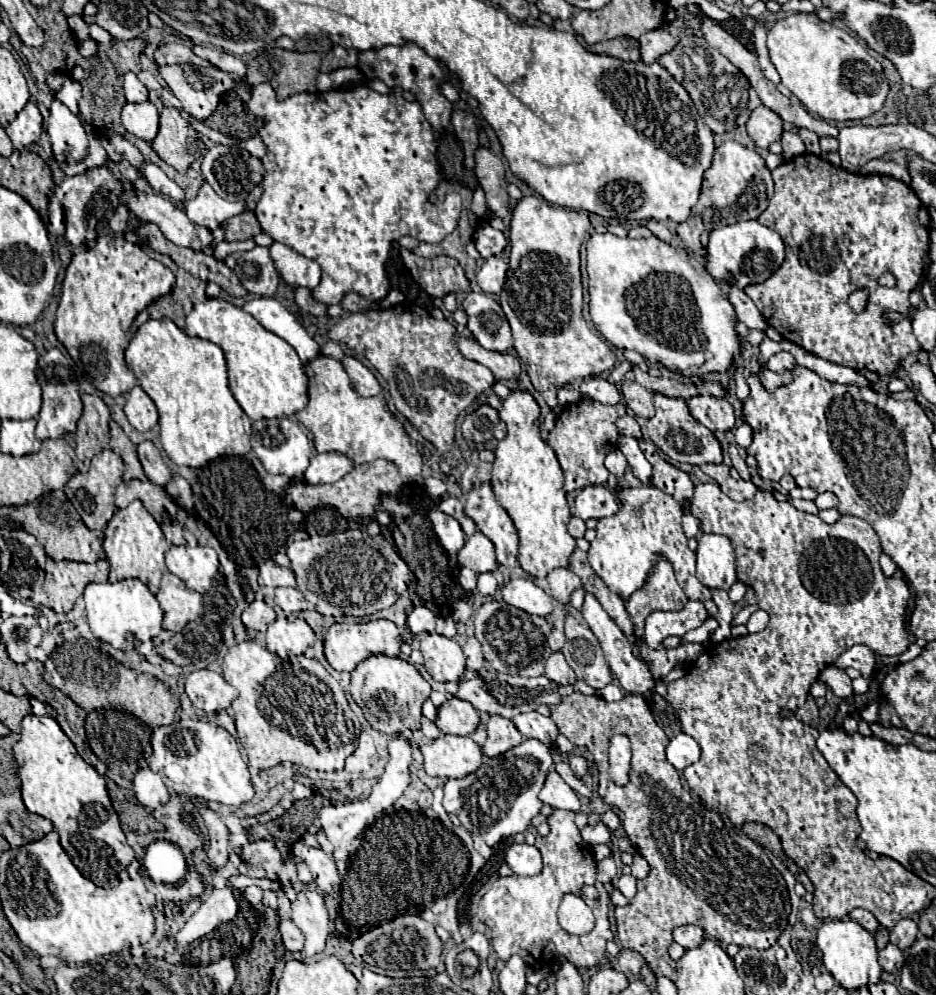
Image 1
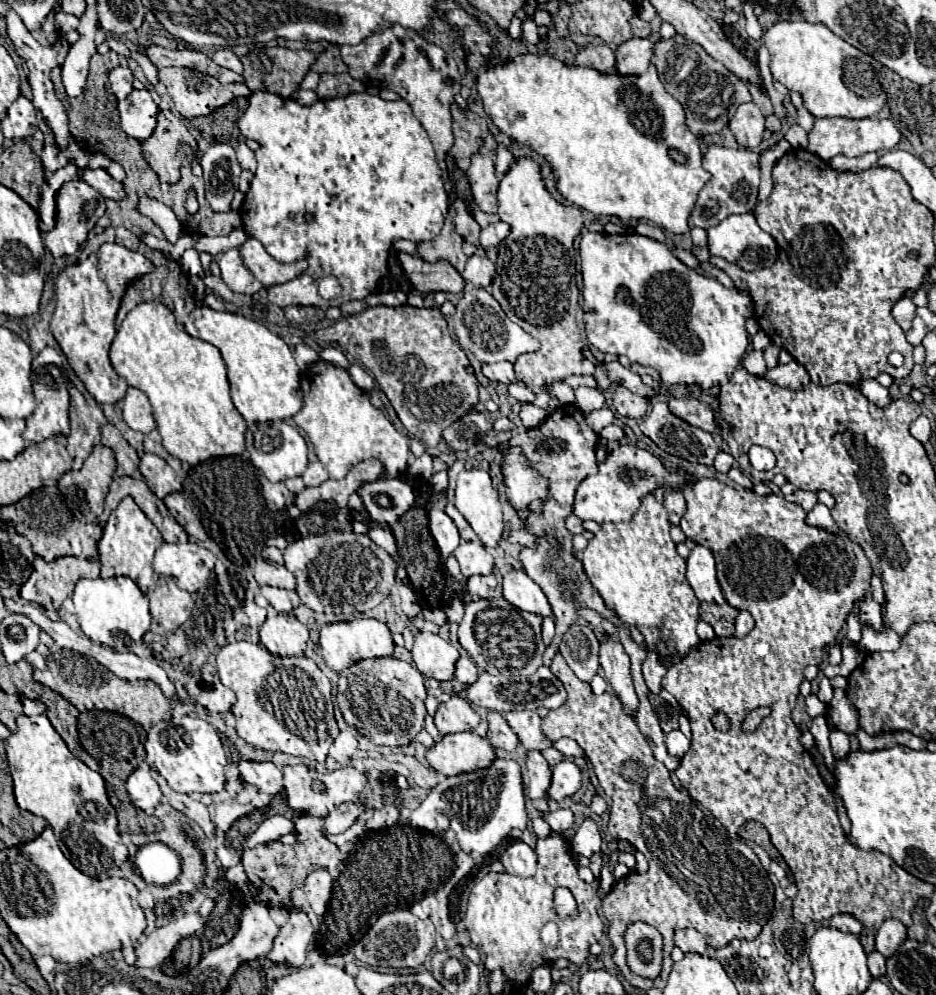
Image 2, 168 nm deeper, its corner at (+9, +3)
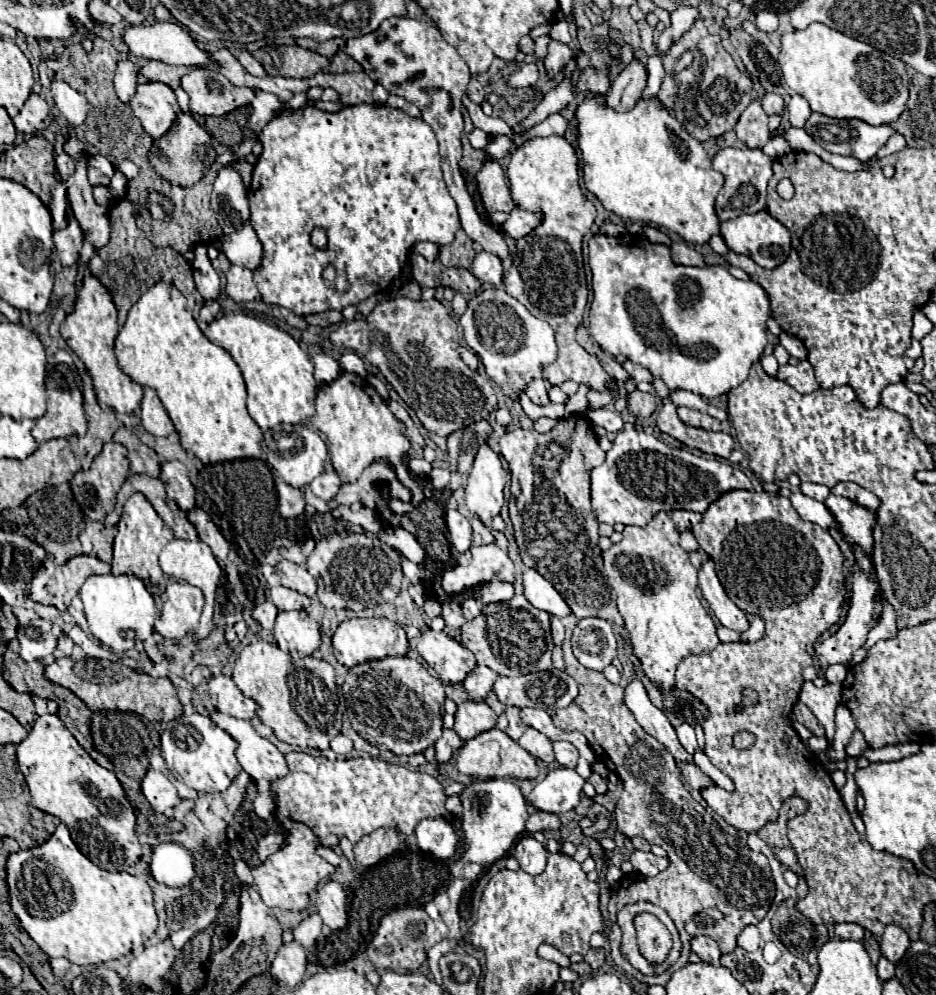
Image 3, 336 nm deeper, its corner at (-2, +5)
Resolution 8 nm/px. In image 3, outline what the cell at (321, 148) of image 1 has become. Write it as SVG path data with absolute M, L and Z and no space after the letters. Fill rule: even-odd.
M308 105L308 107L302 107L298 111L284 111L284 113L276 115L262 129L258 139L260 139L264 149L262 149L258 161L254 163L248 203L250 203L252 227L258 233L258 239L262 241L262 261L260 261L258 269L254 269L254 281L256 281L256 287L258 287L260 297L262 297L264 303L286 307L286 309L290 309L292 313L296 313L300 317L306 317L306 315L312 315L312 313L330 311L330 309L342 311L348 305L358 305L368 295L384 291L392 283L392 279L396 279L400 275L402 265L404 265L408 253L412 251L414 243L418 243L418 241L432 241L436 245L450 245L454 241L454 233L460 229L460 217L458 217L456 201L448 193L448 189L444 185L444 179L442 179L436 137L434 137L434 133L432 133L428 123L424 123L422 119L410 117L410 115L406 115L400 109L390 109L390 107L384 107L384 105L352 105L352 107L342 107L338 111L338 115L336 113L330 115L330 113L324 113L324 111ZM316 225L320 225L320 229L324 229L326 237L328 237L328 243L326 243L324 251L316 249L310 243L310 233L316 229ZM326 265L334 265L336 269L346 273L348 283L350 283L348 291L344 291L344 293L326 291L326 283L324 283L324 277L322 277L322 271L324 271Z

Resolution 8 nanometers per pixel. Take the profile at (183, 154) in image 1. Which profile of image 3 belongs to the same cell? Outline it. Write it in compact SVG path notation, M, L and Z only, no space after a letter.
M180 113L170 131L160 137L160 141L154 141L148 159L162 179L170 181L172 185L190 187L198 183L206 171L210 171L212 163L216 161L216 151L212 149L212 137L208 135L208 131L200 127L190 113Z

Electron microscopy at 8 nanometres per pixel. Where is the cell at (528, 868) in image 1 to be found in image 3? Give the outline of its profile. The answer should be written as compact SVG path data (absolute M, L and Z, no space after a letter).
M532 835L518 839L514 847L514 857L518 859L522 871L528 875L540 875L546 867L546 849Z

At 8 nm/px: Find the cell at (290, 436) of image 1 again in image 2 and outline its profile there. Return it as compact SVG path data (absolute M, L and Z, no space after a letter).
M265 421L257 423L253 427L247 427L253 437L253 449L251 449L251 463L273 483L283 481L287 477L303 475L307 467L307 445L305 439L299 435L297 427L289 425L287 421Z

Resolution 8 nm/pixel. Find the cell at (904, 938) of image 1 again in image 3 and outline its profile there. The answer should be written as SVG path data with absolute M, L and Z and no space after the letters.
M886 925L884 929L884 935L880 939L880 951L882 955L892 961L892 963L898 963L902 959L902 955L906 953L906 949L910 947L910 939L908 935L904 933L904 929L900 929L898 925Z

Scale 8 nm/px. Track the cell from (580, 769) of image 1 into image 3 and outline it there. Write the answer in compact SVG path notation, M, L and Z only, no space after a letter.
M568 767L552 769L544 781L540 781L526 801L538 811L546 813L566 813L580 803L580 793L584 787L584 779Z

